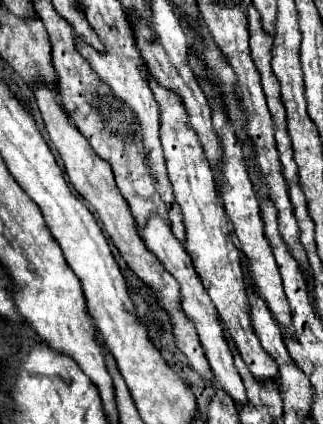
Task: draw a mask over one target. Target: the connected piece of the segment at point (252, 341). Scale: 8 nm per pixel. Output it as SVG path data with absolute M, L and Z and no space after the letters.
M152 76L148 78L150 88L154 92L154 98L160 104L160 140L168 170L168 180L172 182L174 198L182 210L184 226L186 226L186 252L192 258L194 270L198 272L206 292L210 294L222 322L226 324L230 338L234 346L238 348L242 360L250 368L252 376L258 382L278 382L278 364L268 356L268 352L262 348L258 336L254 334L252 322L250 322L250 306L246 296L246 282L242 272L242 258L238 248L232 242L232 224L222 208L222 202L216 194L216 182L214 172L204 156L202 144L198 142L198 136L194 134L188 112L182 104L182 100L176 96L176 92L160 86Z

